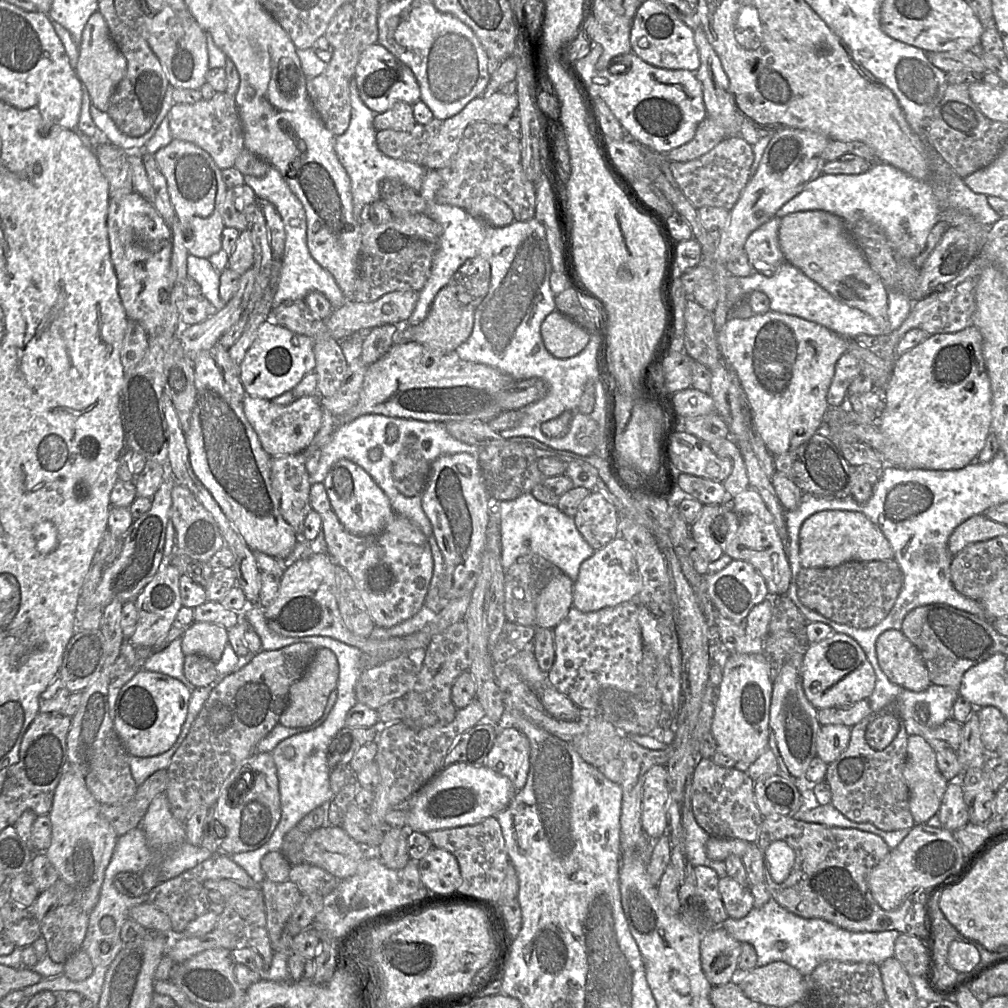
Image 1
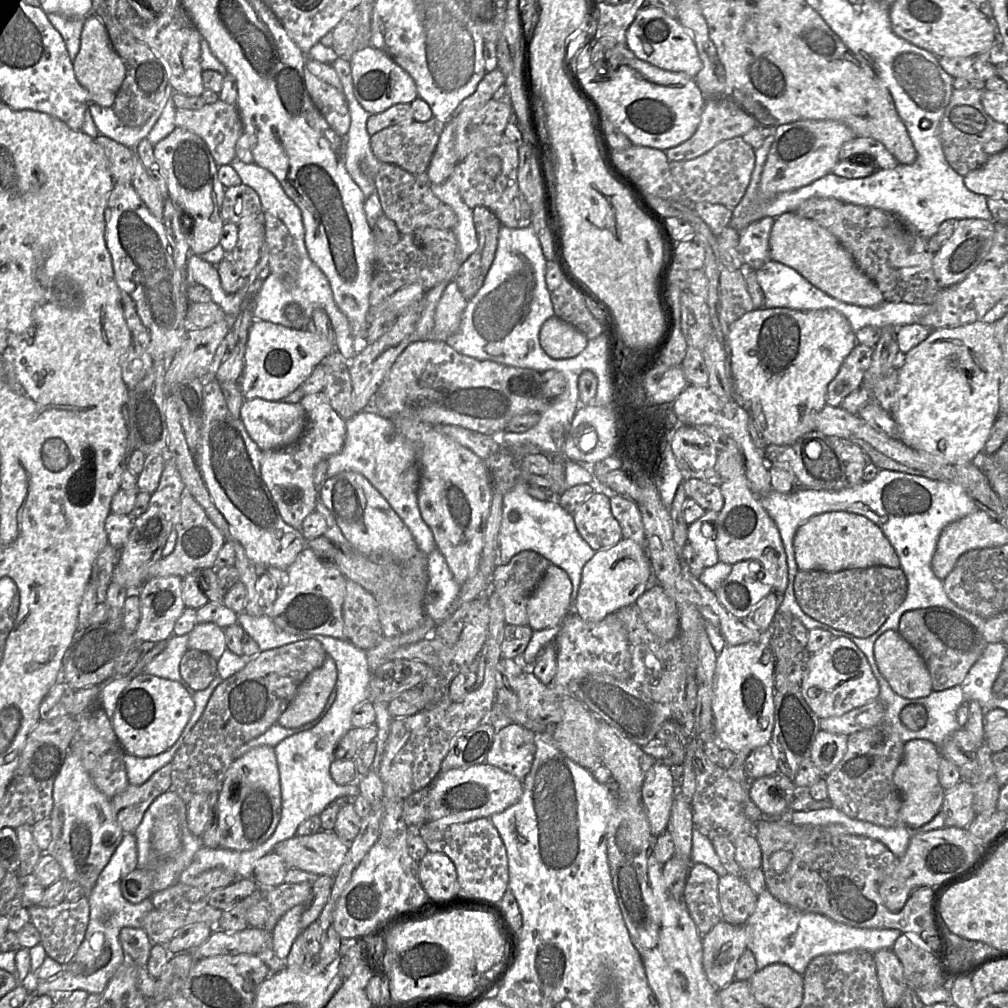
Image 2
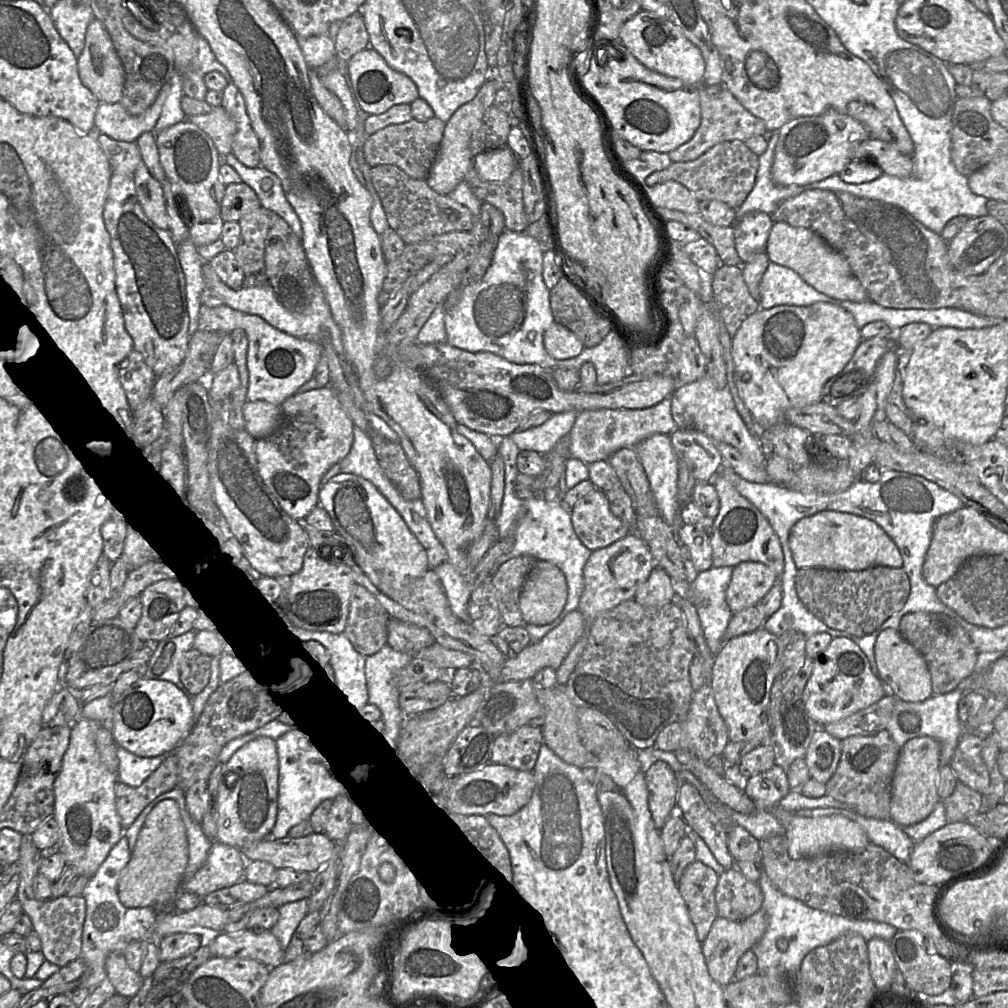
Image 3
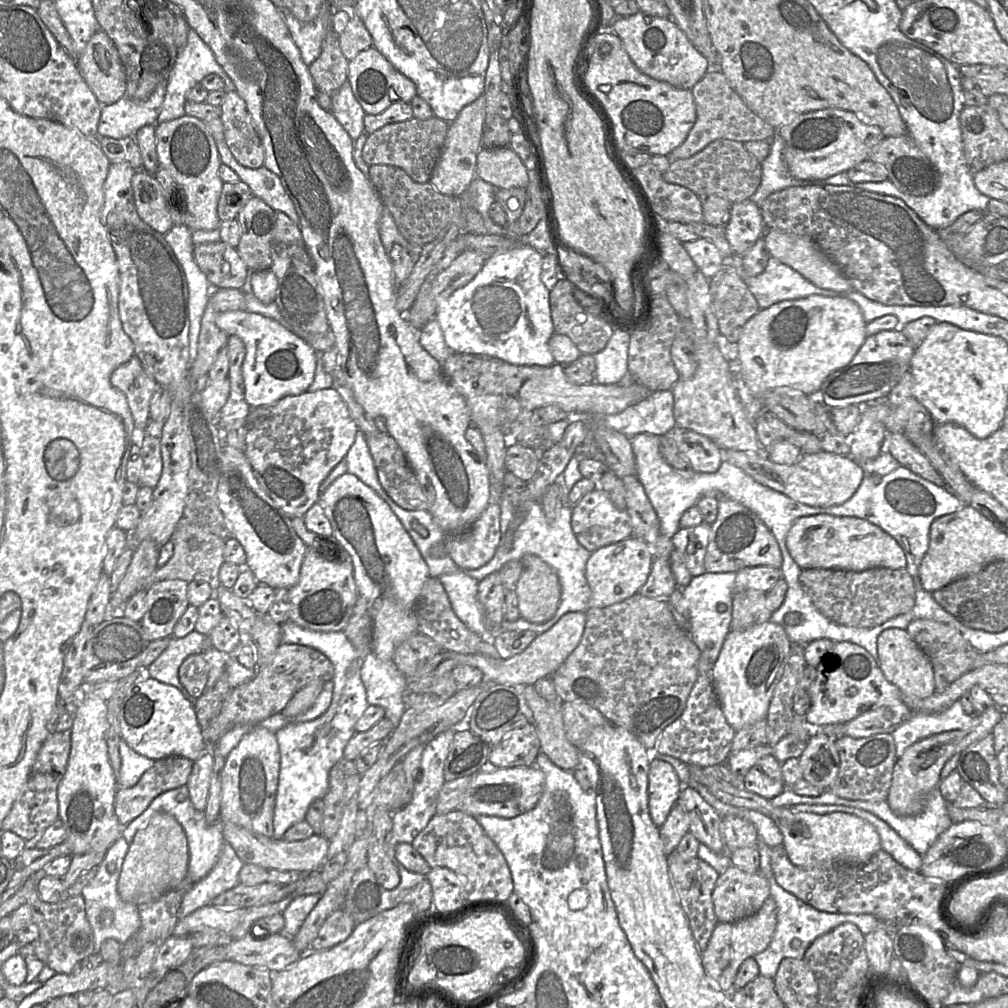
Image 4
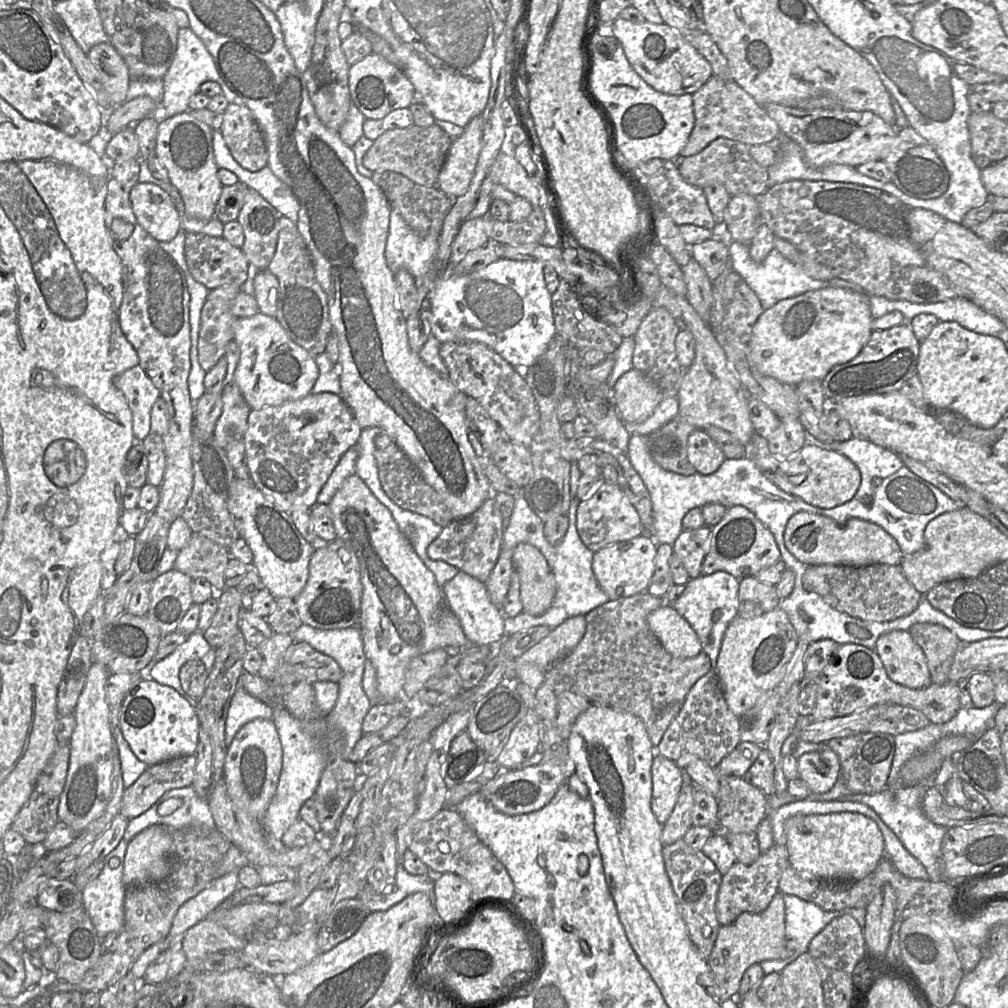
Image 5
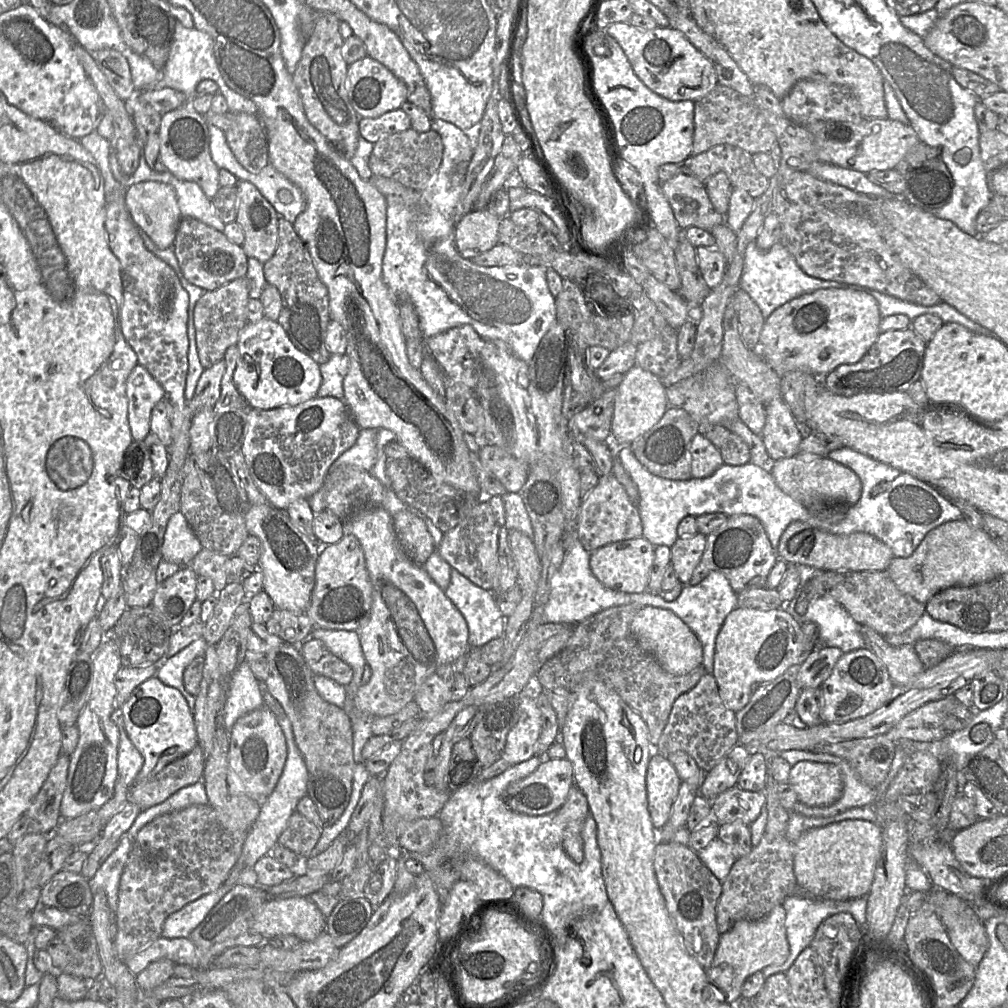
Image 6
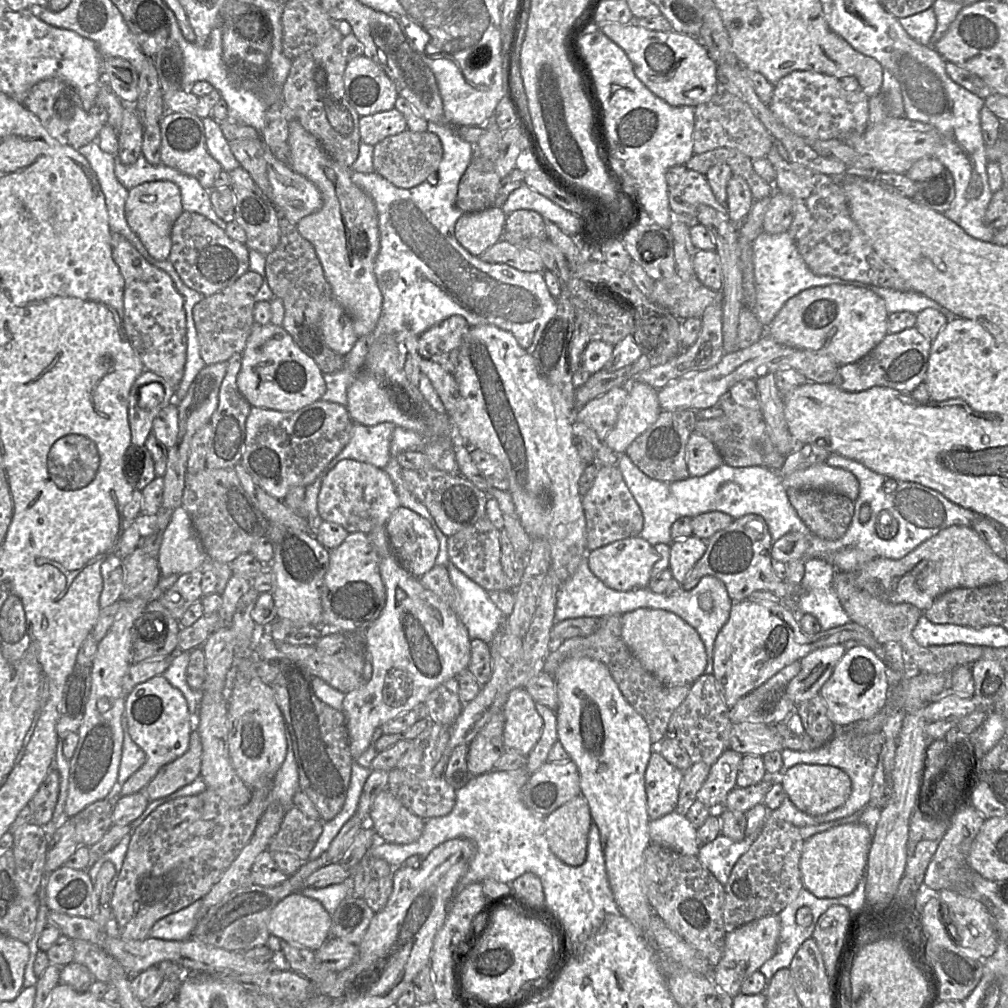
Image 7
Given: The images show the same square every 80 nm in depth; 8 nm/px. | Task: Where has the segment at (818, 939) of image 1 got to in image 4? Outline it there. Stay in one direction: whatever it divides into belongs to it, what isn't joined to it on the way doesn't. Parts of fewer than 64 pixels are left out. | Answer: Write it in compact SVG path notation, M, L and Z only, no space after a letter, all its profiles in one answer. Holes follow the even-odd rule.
M758 837L757 849L760 856L759 872L768 880L770 886L770 897L774 899L777 905L777 924L773 938L769 946L763 952L754 956L754 959L759 966L759 975L774 979L783 959L803 959L806 950L815 939L846 922L855 924L863 935L867 935L872 932L879 924L885 924L885 929L891 935L893 940L894 935L898 931L898 926L895 924L882 922L871 914L841 914L819 911L804 903L793 894L785 891L777 884L773 876L770 862L771 847Z

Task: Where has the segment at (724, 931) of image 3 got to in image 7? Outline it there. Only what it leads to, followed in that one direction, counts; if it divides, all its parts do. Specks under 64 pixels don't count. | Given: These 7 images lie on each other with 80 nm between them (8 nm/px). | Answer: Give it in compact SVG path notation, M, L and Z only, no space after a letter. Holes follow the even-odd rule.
M770 915L744 924L725 936L723 954L715 967L712 967L712 981L716 987L731 998L736 997L742 983L751 974L772 958L778 949L781 922L778 915Z

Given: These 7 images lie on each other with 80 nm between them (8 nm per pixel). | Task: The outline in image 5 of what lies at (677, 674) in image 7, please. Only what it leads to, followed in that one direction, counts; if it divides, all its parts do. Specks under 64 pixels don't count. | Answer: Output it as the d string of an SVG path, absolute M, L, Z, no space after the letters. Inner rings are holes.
M661 605L647 616L647 624L664 649L676 658L691 658L702 651L689 623L671 606Z

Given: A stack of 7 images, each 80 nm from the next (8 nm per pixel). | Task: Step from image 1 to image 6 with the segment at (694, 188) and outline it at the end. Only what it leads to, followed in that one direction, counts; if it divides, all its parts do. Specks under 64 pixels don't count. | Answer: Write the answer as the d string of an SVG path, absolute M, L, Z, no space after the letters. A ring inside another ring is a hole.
M720 144L683 162L701 182L705 182L718 172L724 172L732 188L747 191L754 199L759 198L769 187L769 179L755 167L752 154L728 144Z

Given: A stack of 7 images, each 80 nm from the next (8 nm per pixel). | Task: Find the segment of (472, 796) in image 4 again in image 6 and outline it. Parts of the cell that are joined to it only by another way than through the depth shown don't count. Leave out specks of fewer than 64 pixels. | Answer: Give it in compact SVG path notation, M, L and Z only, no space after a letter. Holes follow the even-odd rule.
M542 758L542 763L529 776L507 786L502 798L506 806L520 814L530 816L546 815L557 810L565 803L574 784L574 770L567 759Z

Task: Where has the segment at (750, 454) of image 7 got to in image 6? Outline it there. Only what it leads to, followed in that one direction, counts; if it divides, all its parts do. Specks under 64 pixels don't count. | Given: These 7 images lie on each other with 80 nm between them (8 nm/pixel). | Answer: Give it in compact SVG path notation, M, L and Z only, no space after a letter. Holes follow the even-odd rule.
M699 422L698 433L719 450L724 464L740 466L750 462L750 450L747 444L723 425Z

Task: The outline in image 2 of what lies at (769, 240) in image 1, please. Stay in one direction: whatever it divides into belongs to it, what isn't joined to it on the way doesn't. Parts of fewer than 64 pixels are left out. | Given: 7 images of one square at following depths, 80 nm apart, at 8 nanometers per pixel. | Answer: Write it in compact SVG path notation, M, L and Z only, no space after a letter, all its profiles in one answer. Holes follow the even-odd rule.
M763 217L739 231L738 252L744 266L759 270L771 261L769 237L773 224L774 218Z

